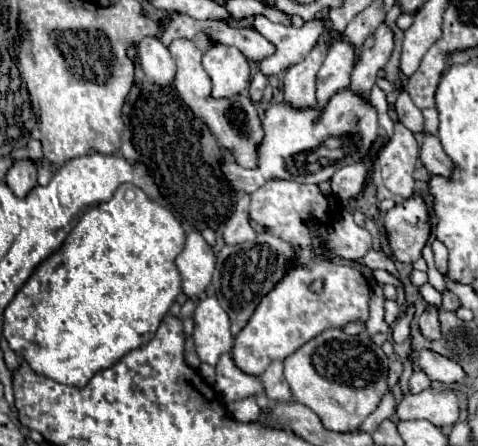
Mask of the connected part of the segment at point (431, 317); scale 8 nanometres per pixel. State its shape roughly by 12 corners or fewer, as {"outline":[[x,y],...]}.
{"outline":[[428,306],[418,318],[424,338],[440,338],[438,308]]}

